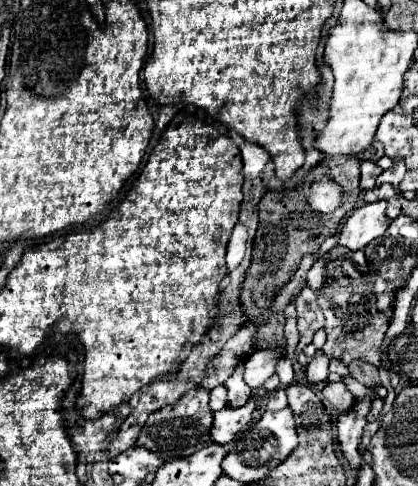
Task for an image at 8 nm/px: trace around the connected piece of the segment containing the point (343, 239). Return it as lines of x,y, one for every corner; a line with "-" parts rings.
386,201
366,203
354,209
342,225
342,231
338,235
338,245
350,251
360,251
370,241
384,235
390,225
384,211
386,211

